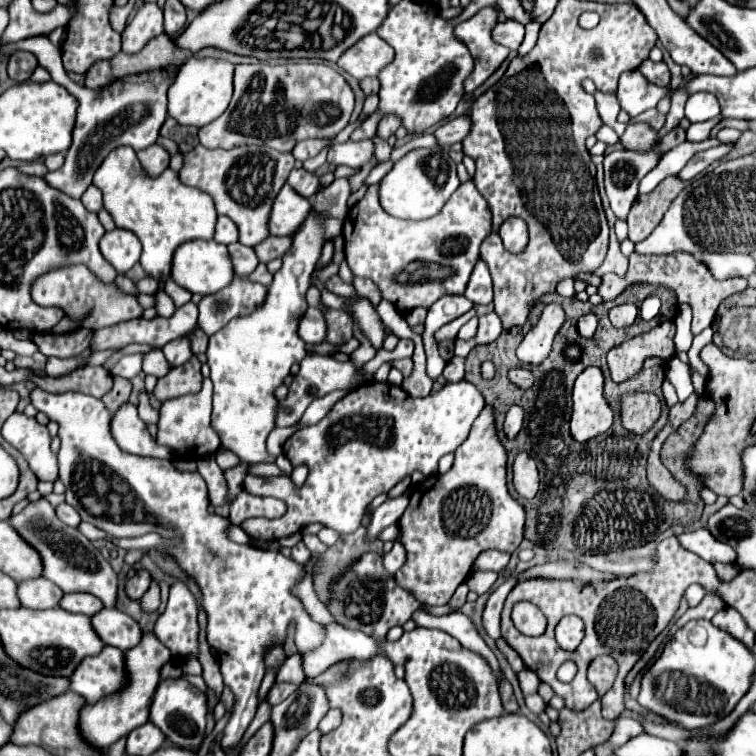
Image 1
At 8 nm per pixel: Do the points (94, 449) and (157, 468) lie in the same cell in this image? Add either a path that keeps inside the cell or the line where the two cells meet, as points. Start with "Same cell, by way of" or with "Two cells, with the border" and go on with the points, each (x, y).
Same cell, by way of (124, 462)

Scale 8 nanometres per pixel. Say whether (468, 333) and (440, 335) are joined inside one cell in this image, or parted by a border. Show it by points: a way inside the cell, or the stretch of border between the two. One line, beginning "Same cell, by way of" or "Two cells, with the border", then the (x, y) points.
Two cells, with the border (457, 339), (457, 335), (461, 327), (465, 323), (467, 323), (472, 317), (477, 315)

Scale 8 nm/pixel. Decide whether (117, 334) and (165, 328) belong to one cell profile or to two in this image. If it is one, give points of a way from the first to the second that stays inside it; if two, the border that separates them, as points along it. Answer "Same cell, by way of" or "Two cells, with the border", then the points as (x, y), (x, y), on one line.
Same cell, by way of (163, 325)

